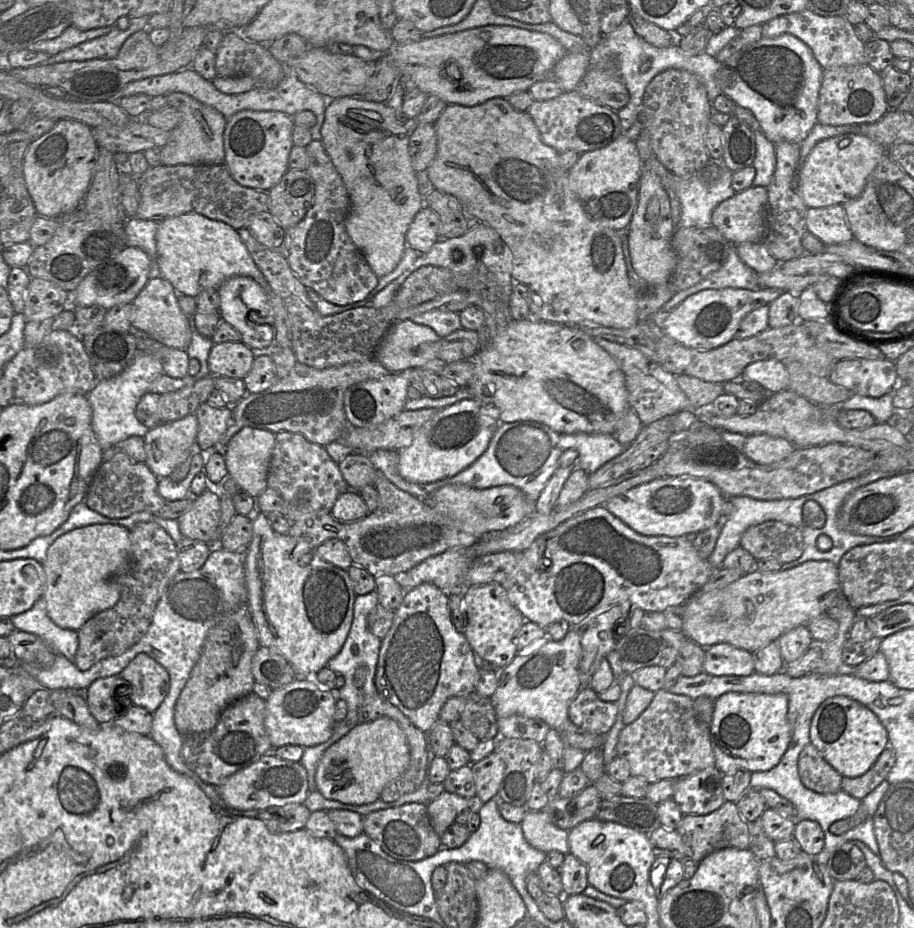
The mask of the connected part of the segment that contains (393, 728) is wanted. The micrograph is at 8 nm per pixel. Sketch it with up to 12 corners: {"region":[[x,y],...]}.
{"region":[[389,717],[359,723],[322,755],[327,799],[365,805],[408,768]]}

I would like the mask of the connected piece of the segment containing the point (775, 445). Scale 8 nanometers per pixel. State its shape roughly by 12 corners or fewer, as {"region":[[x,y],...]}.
{"region":[[753,434],[742,453],[759,465],[788,457],[796,447],[783,438]]}

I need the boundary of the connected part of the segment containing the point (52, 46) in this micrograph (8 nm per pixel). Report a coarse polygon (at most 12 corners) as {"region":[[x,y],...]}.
{"region":[[71,25],[58,37],[36,42],[27,49],[54,55],[116,29],[110,25],[81,30]]}

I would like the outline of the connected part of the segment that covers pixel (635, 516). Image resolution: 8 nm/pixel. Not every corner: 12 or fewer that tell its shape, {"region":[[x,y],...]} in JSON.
{"region":[[663,477],[603,505],[639,534],[721,524],[708,480]]}

